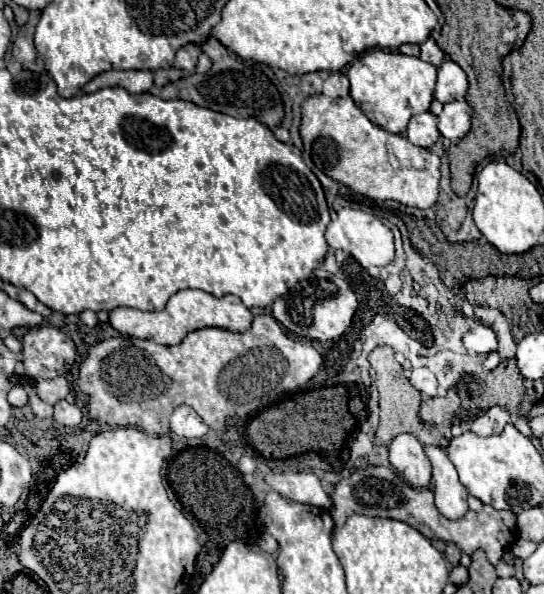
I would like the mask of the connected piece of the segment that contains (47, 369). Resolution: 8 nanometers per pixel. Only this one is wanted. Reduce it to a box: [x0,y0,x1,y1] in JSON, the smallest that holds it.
[23,325,77,379]

